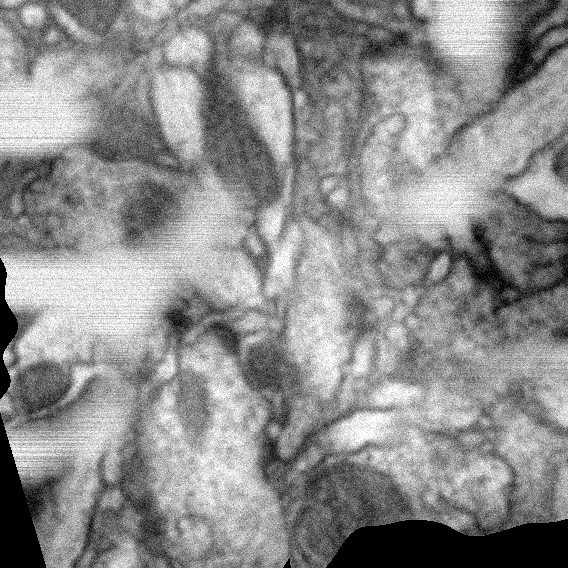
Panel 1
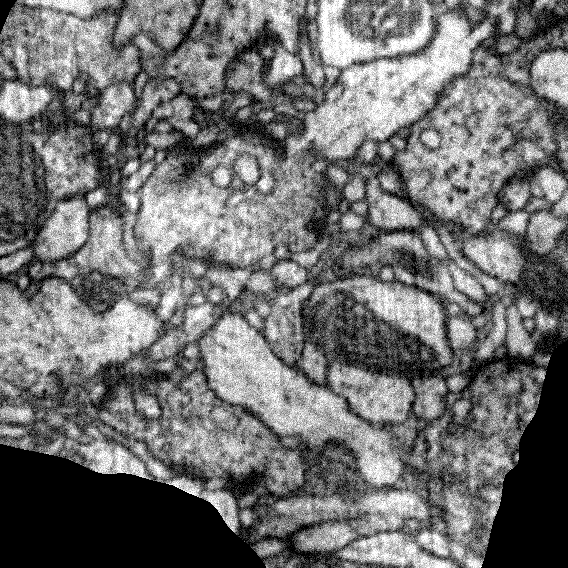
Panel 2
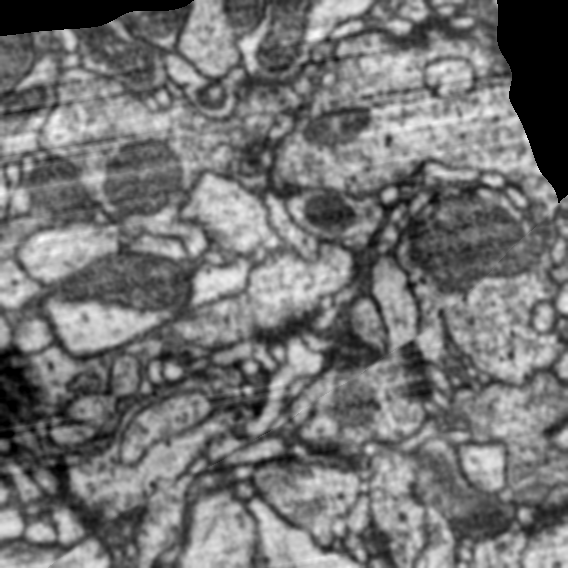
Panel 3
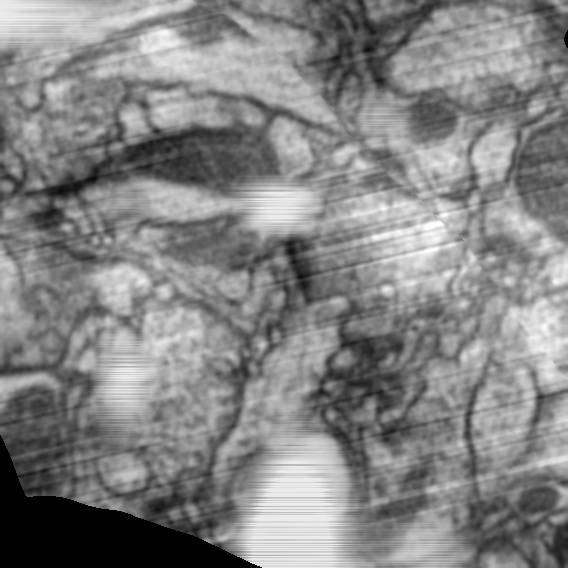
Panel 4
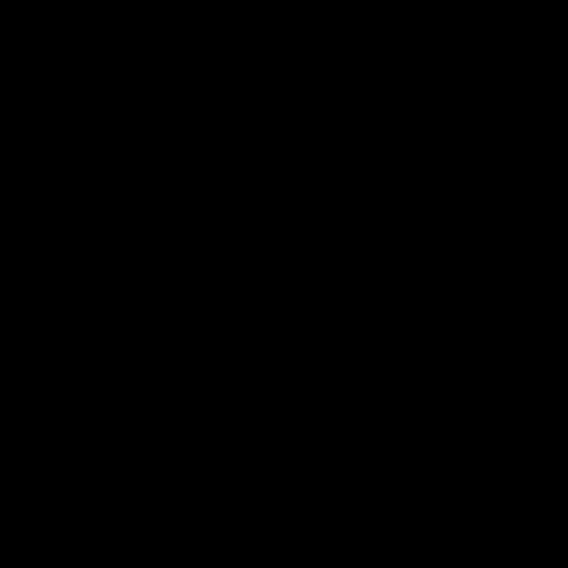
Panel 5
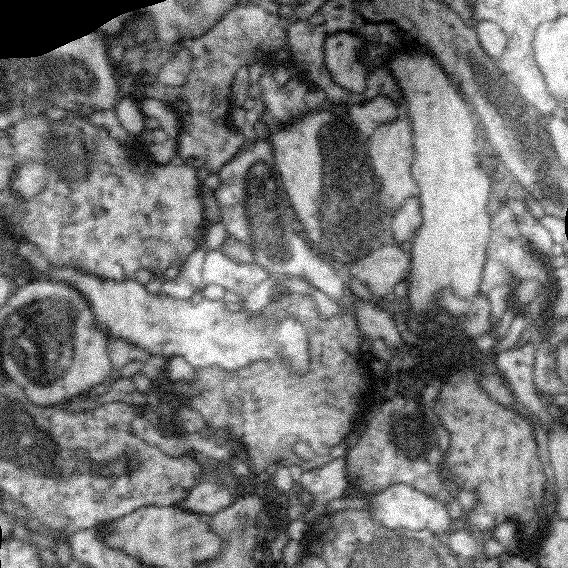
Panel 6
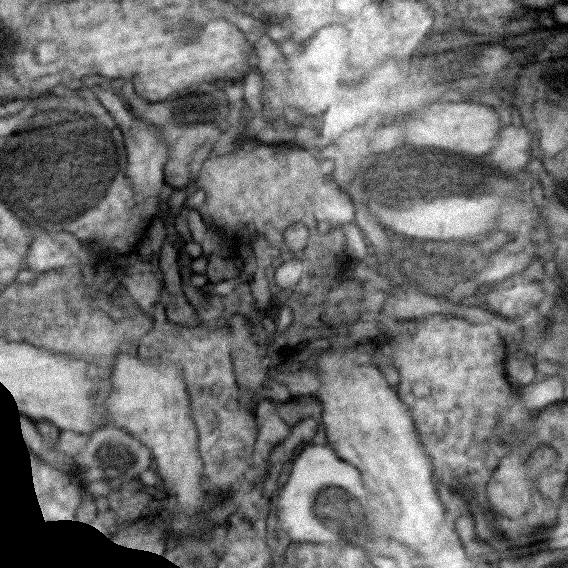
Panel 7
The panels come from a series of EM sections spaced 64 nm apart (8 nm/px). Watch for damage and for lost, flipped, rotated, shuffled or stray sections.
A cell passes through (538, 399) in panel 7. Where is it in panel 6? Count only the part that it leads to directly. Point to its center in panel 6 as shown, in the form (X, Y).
(130, 117)

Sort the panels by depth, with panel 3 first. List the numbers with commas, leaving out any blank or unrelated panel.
3, 1, 7, 2, 4, 6

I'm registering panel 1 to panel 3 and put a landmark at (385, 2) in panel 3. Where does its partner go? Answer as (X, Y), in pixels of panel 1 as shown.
(103, 513)

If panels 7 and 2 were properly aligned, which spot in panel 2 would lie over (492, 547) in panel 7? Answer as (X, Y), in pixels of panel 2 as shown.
(556, 17)

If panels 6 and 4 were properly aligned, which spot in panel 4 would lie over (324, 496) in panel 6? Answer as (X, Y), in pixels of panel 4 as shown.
(467, 222)

